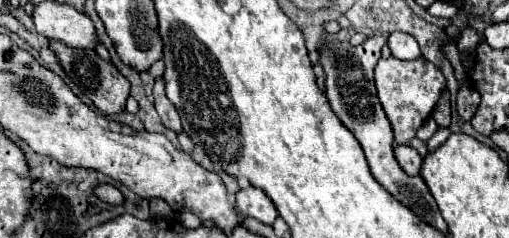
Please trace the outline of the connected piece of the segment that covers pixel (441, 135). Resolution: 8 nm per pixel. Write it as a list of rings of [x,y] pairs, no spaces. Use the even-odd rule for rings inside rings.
[[[439,128],[436,133],[427,141],[428,151],[431,153],[442,145],[450,136],[451,131],[449,128]]]

